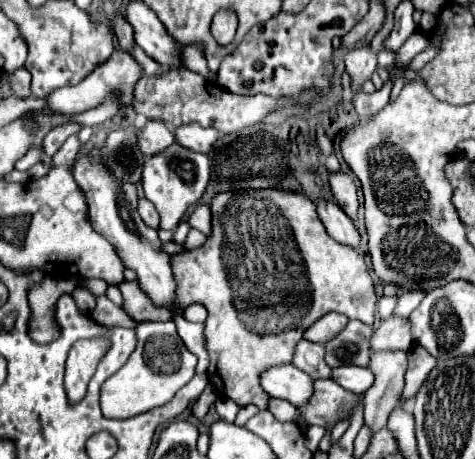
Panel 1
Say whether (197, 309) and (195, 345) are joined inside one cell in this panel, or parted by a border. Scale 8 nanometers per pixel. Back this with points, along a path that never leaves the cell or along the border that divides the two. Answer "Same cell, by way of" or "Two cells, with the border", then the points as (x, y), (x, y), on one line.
Two cells, with the border (182, 310), (184, 318), (187, 321), (195, 323), (204, 323)

